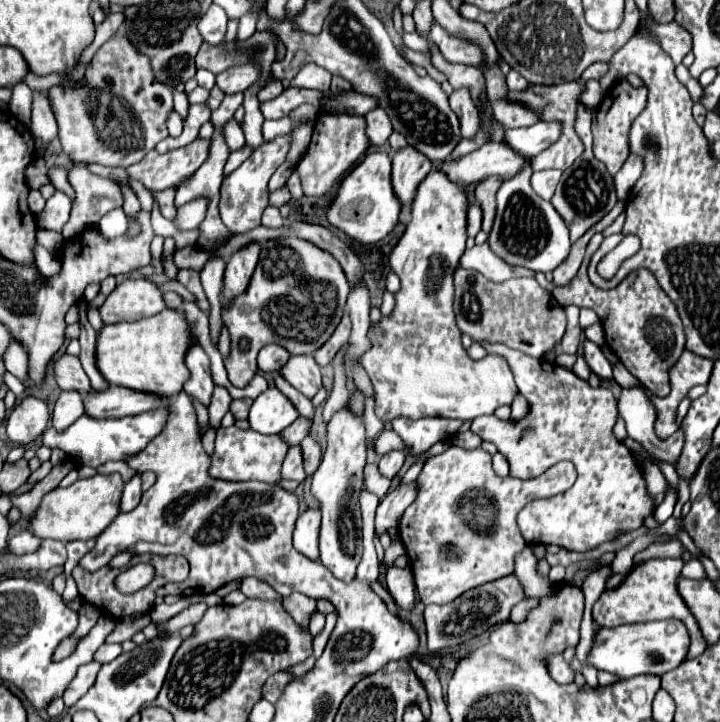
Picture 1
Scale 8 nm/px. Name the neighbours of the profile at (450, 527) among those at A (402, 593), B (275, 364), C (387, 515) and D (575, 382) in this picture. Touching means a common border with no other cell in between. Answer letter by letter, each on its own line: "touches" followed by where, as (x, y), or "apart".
A: touches (413, 580)
B: apart
C: touches (409, 505)
D: touches (542, 497)

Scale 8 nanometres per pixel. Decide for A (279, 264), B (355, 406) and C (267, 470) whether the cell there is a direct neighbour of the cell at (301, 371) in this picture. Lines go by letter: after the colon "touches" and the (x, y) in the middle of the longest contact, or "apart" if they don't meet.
A: touches (302, 354)
B: apart
C: apart

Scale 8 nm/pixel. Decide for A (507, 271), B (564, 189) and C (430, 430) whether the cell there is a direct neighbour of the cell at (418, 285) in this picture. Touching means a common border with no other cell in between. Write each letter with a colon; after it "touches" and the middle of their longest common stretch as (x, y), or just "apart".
A: touches (460, 257)
B: apart
C: touches (427, 416)

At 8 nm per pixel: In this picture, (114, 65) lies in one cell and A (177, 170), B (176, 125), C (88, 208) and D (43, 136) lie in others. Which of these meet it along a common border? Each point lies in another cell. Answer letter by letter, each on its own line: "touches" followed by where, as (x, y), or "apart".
A: touches (139, 159)
B: touches (166, 120)
C: touches (79, 161)
D: touches (53, 115)

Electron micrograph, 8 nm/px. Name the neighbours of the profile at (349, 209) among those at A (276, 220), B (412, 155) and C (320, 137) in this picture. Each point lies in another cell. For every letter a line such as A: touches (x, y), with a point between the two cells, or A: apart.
A: apart
B: touches (392, 183)
C: touches (354, 166)

